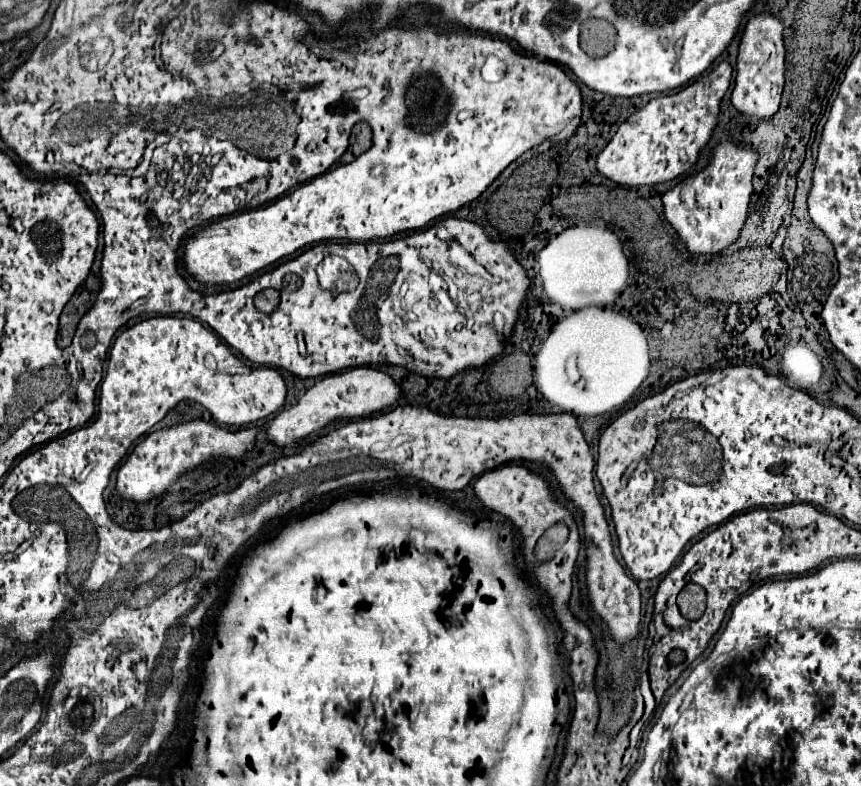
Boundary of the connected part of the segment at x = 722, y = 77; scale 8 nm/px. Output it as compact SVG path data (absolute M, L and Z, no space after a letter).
M722 59L710 73L678 93L650 99L624 121L596 157L596 169L618 185L656 185L688 173L716 127L720 101L730 85L732 67Z

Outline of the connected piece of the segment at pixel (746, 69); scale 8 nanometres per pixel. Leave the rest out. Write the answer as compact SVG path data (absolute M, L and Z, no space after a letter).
M764 11L748 19L744 35L738 45L738 61L736 61L736 79L732 91L732 105L742 111L756 115L760 119L768 119L778 111L784 87L784 43L782 43L784 23L780 17Z

